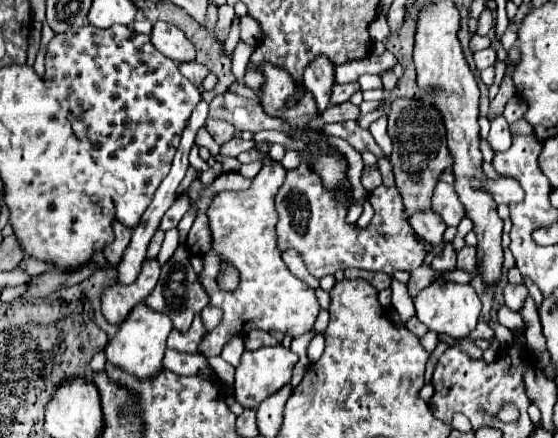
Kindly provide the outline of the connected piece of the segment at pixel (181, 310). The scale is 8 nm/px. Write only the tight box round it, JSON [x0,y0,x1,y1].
[144,244,208,332]

